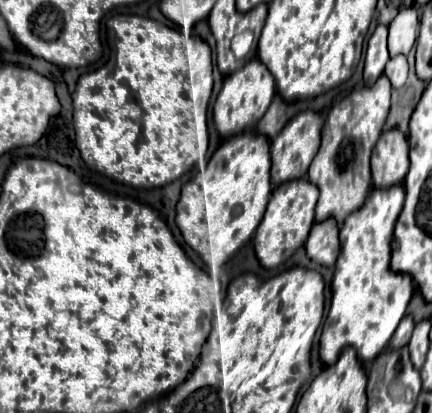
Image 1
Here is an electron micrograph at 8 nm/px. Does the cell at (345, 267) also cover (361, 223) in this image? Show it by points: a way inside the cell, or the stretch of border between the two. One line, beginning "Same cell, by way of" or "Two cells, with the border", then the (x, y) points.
Same cell, by way of (347, 266), (350, 254)

